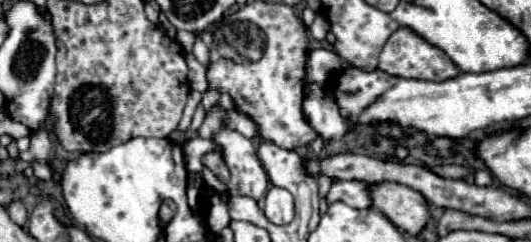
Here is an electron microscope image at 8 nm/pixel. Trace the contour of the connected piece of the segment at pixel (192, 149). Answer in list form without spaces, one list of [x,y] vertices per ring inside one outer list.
[[[195,138],[195,140],[185,142],[183,154],[185,154],[185,166],[187,166],[187,170],[189,170],[189,172],[201,172],[201,170],[203,170],[201,158],[203,158],[203,154],[207,154],[207,152],[211,152],[211,150],[217,150],[217,146],[215,146],[213,140]]]

